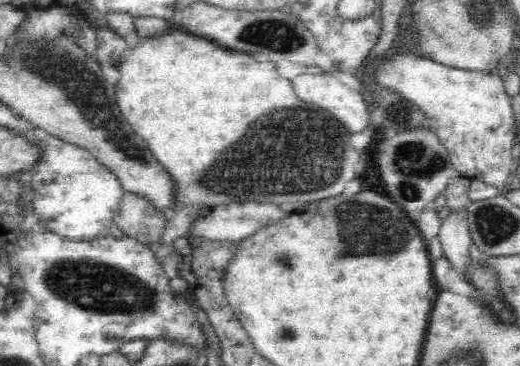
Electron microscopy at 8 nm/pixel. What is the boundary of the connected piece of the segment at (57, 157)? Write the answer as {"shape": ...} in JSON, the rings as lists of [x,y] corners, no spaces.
{"shape":[[[34,127],[44,157],[28,175],[34,188],[36,214],[52,232],[78,241],[108,235],[118,211],[124,188],[118,176],[106,168],[88,150],[66,143],[42,128]]]}

